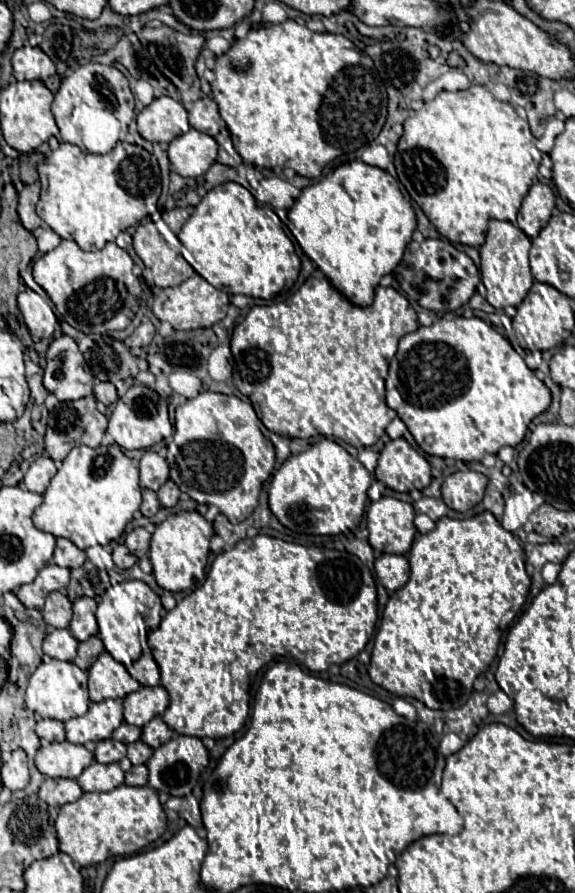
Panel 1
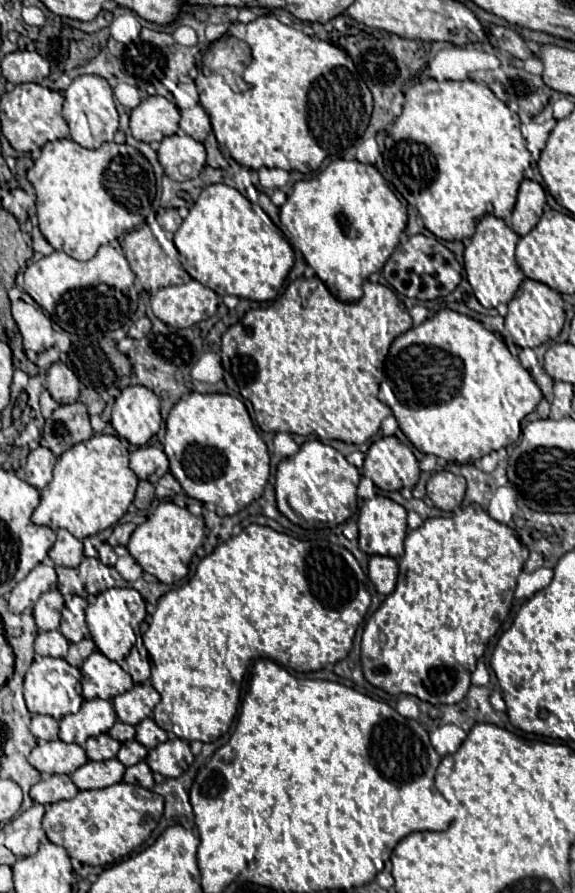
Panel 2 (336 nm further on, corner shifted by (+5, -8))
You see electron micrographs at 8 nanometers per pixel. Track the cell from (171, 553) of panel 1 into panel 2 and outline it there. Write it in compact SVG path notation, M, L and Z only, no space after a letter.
M164 501L156 507L152 517L146 519L146 523L136 527L128 543L128 551L144 569L144 573L156 577L160 583L172 585L174 581L180 581L188 575L188 565L192 561L192 555L204 543L204 539L206 533L202 517L194 517L188 509Z

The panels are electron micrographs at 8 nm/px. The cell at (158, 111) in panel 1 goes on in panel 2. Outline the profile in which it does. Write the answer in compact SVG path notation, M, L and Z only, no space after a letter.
M148 97L130 113L130 131L134 139L152 143L178 131L180 111L164 97Z

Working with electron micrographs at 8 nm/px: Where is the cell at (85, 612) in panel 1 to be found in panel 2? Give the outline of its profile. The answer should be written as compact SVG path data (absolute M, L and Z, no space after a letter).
M78 595L66 597L66 605L62 609L60 631L62 631L62 635L70 643L78 643L84 637L88 637L88 625L86 625L86 619L84 619L86 607L88 607L88 601L86 599L82 599Z

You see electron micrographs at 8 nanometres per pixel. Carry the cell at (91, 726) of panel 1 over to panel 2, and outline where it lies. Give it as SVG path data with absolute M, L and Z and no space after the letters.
M92 699L84 701L76 715L66 715L60 721L60 739L64 743L84 745L88 737L108 733L116 723L116 711L112 701Z

